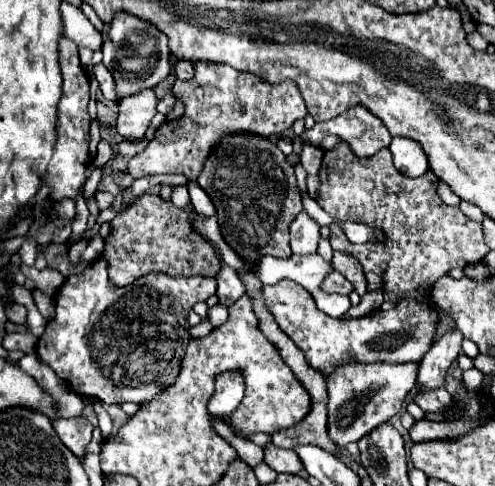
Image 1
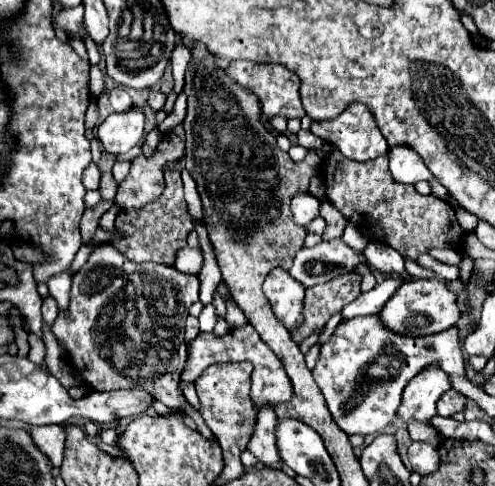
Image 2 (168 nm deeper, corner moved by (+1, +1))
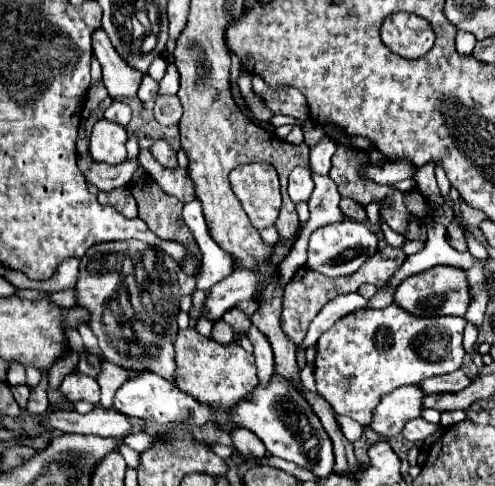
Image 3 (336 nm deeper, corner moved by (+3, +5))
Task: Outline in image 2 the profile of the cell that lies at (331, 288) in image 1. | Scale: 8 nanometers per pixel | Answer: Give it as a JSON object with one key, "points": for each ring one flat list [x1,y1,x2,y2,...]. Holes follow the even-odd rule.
{"points":[[347,273,333,281,315,285,305,289,303,299,303,327,295,329,291,337,301,343,315,331,321,331,335,313,339,313,347,303,351,303,359,295,361,275]]}

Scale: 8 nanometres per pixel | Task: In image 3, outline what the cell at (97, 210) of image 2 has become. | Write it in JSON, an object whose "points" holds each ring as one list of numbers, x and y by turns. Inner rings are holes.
{"points":[[127,187,113,189,113,191,107,191,107,193,101,191,97,199,99,199,101,205,113,205,121,215,125,215,129,219,137,217,137,201]]}

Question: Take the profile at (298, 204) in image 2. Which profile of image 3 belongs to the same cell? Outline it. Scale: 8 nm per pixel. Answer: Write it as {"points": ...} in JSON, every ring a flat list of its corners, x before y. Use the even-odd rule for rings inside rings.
{"points":[[293,169,293,173,289,175,289,187,287,193,291,197,291,201,303,203,309,201,313,191,313,179,311,179,311,171,309,169]]}

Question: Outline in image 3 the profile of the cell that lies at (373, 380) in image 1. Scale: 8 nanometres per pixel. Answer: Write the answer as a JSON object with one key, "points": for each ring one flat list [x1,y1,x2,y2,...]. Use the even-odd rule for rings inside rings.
{"points":[[397,305,351,313,317,341,317,393,329,401,335,413,347,415,367,427,373,419,373,409,387,393,463,367,463,327,463,317,409,317]]}

